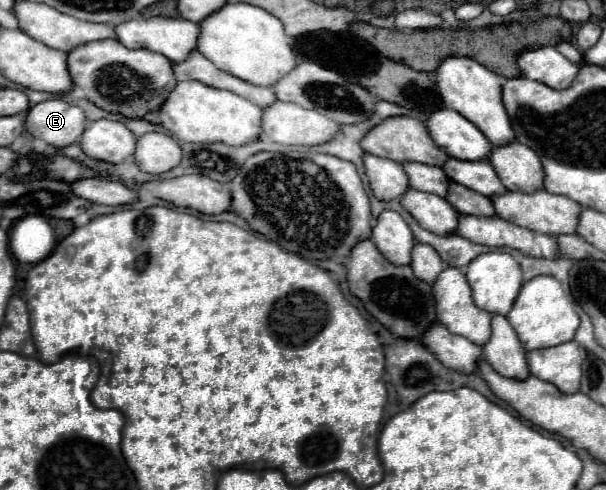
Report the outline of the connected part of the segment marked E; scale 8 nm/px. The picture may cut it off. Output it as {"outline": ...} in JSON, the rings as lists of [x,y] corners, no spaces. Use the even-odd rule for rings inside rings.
{"outline":[[[47,99],[29,107],[25,117],[25,129],[45,143],[63,149],[77,143],[87,125],[83,109],[63,99]]]}

